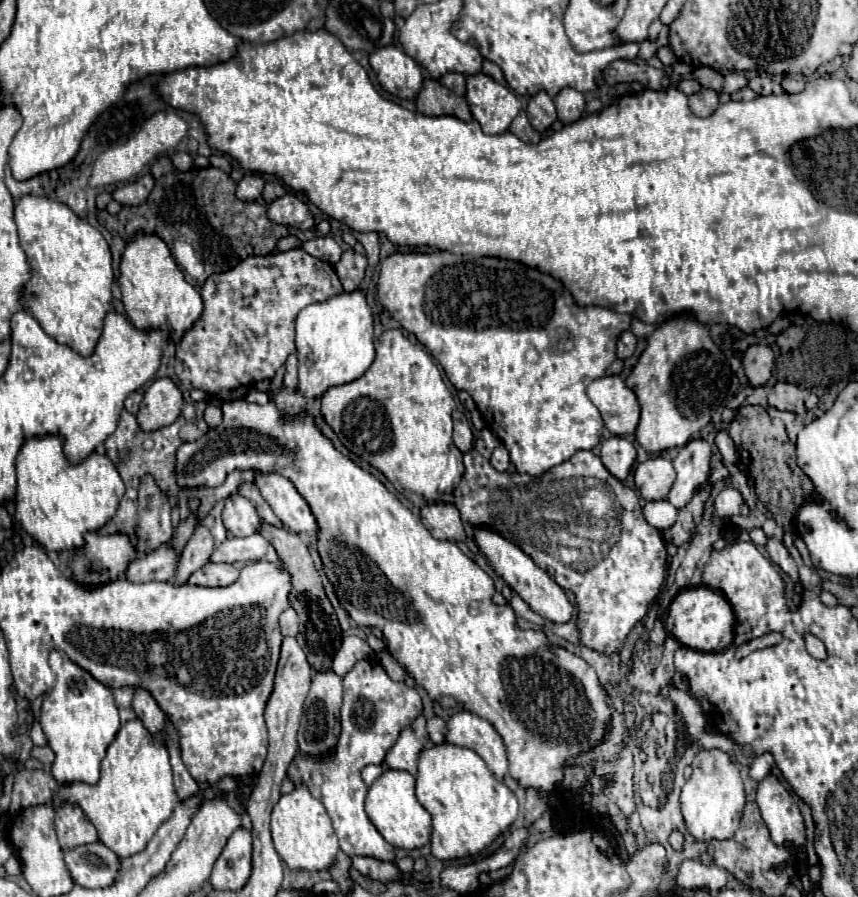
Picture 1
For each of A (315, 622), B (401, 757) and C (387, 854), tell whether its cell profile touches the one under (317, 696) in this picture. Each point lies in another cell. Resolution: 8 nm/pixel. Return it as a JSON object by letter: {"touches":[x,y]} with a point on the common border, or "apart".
{"A":{"touches":[321,670]},"B":"apart","C":{"touches":[339,724]}}

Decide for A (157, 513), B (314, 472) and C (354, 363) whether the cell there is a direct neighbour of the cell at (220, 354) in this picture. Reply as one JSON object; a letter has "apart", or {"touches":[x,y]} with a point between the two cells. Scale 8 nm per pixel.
{"A":"apart","B":{"touches":[233,399]},"C":{"touches":[306,306]}}

